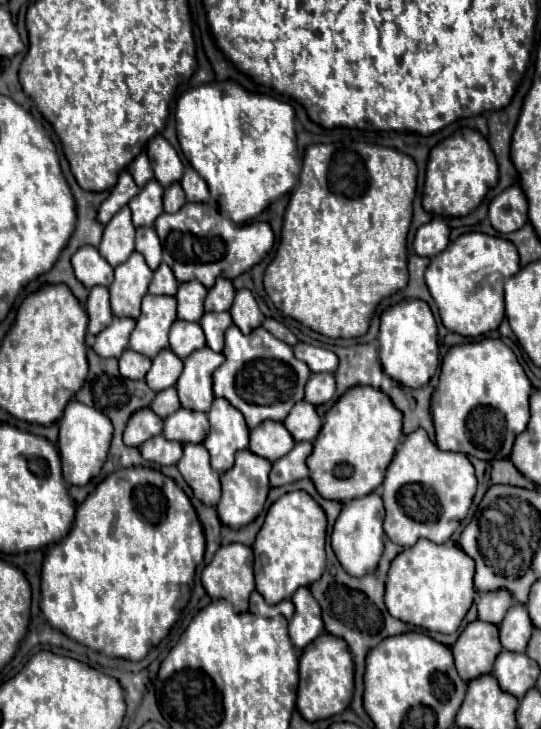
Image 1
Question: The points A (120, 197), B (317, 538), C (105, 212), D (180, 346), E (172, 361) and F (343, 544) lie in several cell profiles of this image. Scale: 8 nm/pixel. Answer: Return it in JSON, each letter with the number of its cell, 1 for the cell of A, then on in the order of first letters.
{"A":1,"B":2,"C":1,"D":3,"E":4,"F":5}

